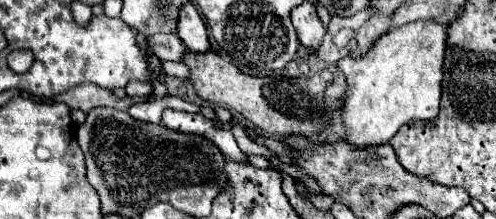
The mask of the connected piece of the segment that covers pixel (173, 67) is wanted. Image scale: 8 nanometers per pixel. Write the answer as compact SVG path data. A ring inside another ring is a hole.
M161 62L161 70L165 70L165 74L179 76L179 78L189 76L189 68L183 62Z

